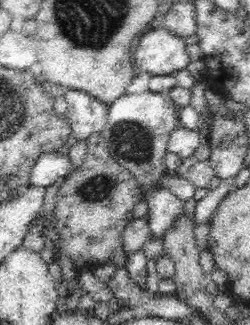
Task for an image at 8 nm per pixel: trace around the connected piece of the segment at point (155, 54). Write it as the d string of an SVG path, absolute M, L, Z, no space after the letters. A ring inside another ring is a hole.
M148 28L135 51L134 67L138 72L150 73L151 76L175 75L190 62L185 47L184 38L169 30Z

